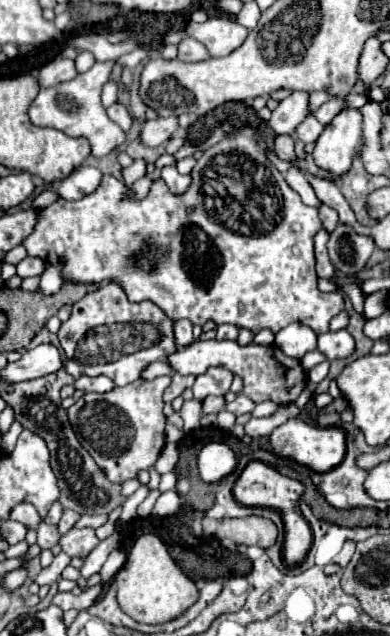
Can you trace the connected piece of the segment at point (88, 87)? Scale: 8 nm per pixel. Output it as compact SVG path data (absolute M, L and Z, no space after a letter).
M96 62L88 72L78 74L70 82L42 88L28 108L28 116L32 124L42 128L56 128L66 132L68 136L84 136L92 146L92 156L110 154L114 148L118 148L124 142L126 134L116 122L108 118L106 108L100 100L102 86L106 80L108 80L108 62Z

